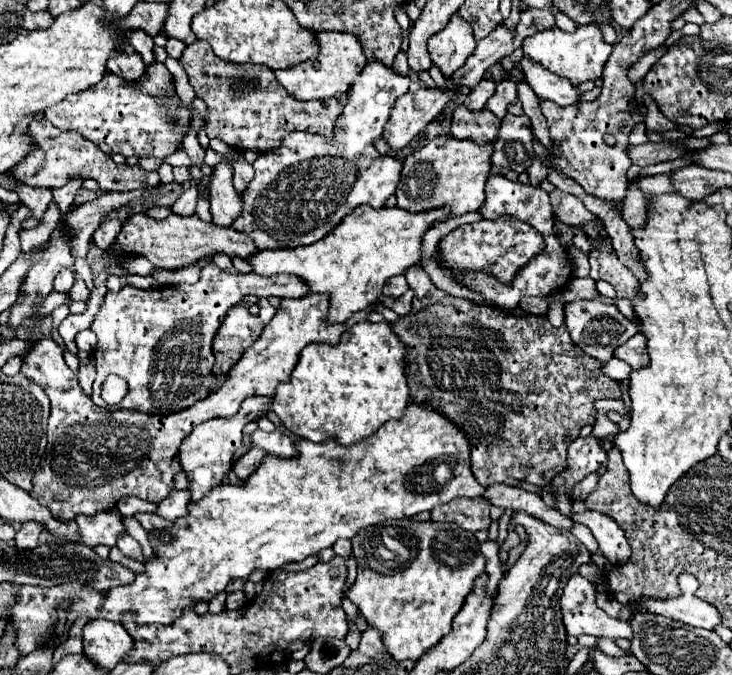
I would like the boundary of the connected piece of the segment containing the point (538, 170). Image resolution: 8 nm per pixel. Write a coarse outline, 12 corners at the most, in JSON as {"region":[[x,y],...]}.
{"region":[[540,159],[530,165],[528,181],[532,187],[540,187],[548,169]]}

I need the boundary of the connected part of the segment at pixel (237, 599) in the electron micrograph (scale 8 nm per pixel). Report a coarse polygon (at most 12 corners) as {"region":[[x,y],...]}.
{"region":[[241,590],[226,598],[228,610],[238,610],[244,606],[246,598]]}

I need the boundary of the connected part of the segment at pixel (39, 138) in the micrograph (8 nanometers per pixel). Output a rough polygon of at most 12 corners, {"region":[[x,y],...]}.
{"region":[[30,123],[36,151],[14,167],[32,187],[60,189],[74,175],[102,191],[154,187],[160,177],[116,165],[94,143]]}

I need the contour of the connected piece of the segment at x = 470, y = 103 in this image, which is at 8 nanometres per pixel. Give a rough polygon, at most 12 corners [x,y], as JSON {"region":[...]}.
{"region":[[482,79],[466,97],[466,107],[476,111],[494,95],[496,83]]}

